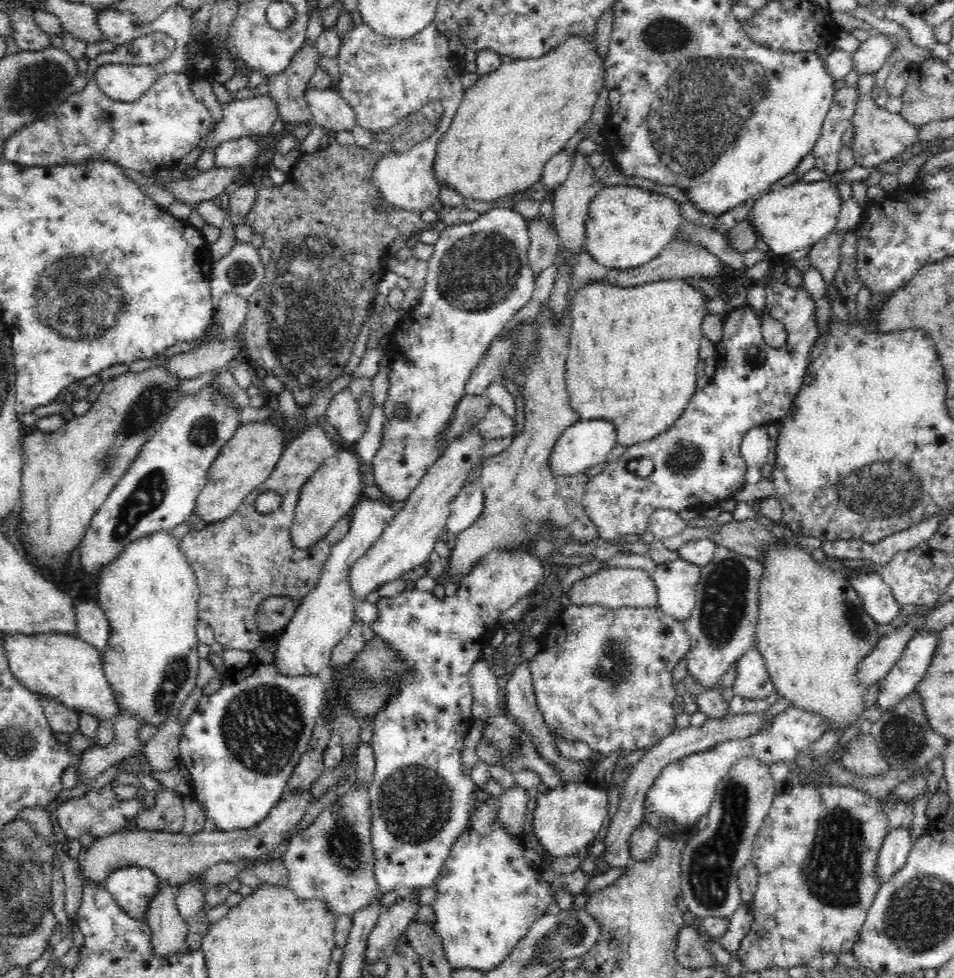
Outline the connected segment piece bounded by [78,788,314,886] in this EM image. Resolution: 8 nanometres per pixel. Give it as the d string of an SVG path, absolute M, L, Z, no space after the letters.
M308 790L285 791L280 800L270 810L260 824L252 828L238 829L237 831L196 832L192 836L180 833L140 830L126 828L123 831L111 832L109 835L96 839L89 849L81 850L79 867L85 882L104 884L107 876L119 868L137 866L150 868L161 880L169 880L174 886L185 883L200 876L203 871L218 864L218 862L237 861L242 858L255 860L274 856L278 844L285 839L288 832L298 826L306 814L306 808L314 802Z

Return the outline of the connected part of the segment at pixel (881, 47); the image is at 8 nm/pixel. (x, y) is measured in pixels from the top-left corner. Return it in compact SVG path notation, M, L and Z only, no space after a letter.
M872 33L852 55L852 69L854 69L860 77L877 75L884 67L884 64L886 64L891 50L892 43L890 43L888 37L883 33Z

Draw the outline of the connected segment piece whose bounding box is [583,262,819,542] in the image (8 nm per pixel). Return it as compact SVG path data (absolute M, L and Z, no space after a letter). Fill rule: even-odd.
M788 262L773 265L764 278L766 293L766 311L784 323L786 327L786 344L780 348L772 348L765 343L761 327L761 312L754 309L744 310L736 307L724 317L722 340L716 344L716 370L709 384L697 389L690 398L684 413L679 420L663 434L653 440L646 440L627 448L626 452L614 462L608 463L592 480L587 483L583 497L586 516L597 526L602 541L613 542L626 534L644 534L648 531L651 514L658 509L674 512L684 508L695 508L702 514L706 509L719 505L720 502L738 497L746 485L745 473L750 468L742 459L741 443L745 435L755 427L768 426L780 422L790 412L796 394L804 384L804 376L808 370L810 352L818 338L816 324L816 301L812 299L806 287L792 287L787 284L786 271ZM650 459L654 462L652 475L640 478L628 469L630 461Z

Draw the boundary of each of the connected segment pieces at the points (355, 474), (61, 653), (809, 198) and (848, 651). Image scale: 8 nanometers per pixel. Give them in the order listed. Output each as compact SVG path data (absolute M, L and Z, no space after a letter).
M340 450L326 460L315 474L304 484L295 508L295 517L291 526L291 539L294 547L302 550L311 548L314 542L322 540L328 530L346 514L350 514L355 505L363 499L363 465L355 452Z
M10 633L2 637L10 670L32 693L48 696L78 714L86 711L96 715L100 722L114 720L118 703L103 669L103 653L97 648L70 633Z
M830 179L816 182L801 180L785 187L777 186L762 193L754 203L749 221L755 233L773 254L784 257L825 239L835 229L842 206L838 187Z
M770 544L770 546L764 548L764 558L760 562L762 567L764 567L764 572L762 573L759 584L759 619L755 634L757 641L756 647L764 657L770 678L774 683L775 691L780 694L780 698L786 697L786 699L790 700L790 705L796 708L804 708L804 710L820 715L822 719L826 720L826 733L838 731L842 734L846 728L853 726L858 718L862 719L861 714L866 709L864 696L867 694L867 689L857 682L857 670L861 660L865 656L868 656L868 653L875 648L880 638L882 638L882 635L876 630L876 622L863 610L862 599L856 592L856 589L852 587L852 583L848 583L848 579L840 573L824 567L823 562L814 560L809 552L806 552L800 546Z

